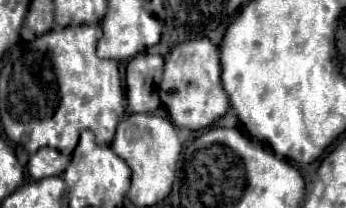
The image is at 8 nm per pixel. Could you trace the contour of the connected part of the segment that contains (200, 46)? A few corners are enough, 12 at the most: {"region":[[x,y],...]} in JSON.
{"region":[[221,43],[177,45],[159,95],[179,129],[205,129],[233,107]]}

